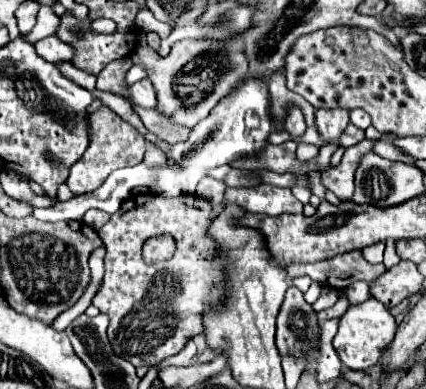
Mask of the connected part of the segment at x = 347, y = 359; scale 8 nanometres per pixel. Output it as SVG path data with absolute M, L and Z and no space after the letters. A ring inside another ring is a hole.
M372 298L368 302L350 306L346 310L346 314L340 318L338 334L334 336L334 348L336 348L338 356L340 356L340 360L350 370L364 370L364 372L368 372L370 368L374 368L378 364L382 348L392 342L394 332L396 332L394 316L390 314L390 310L382 302Z

